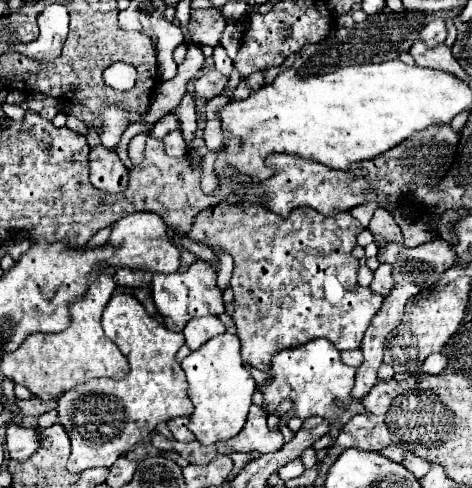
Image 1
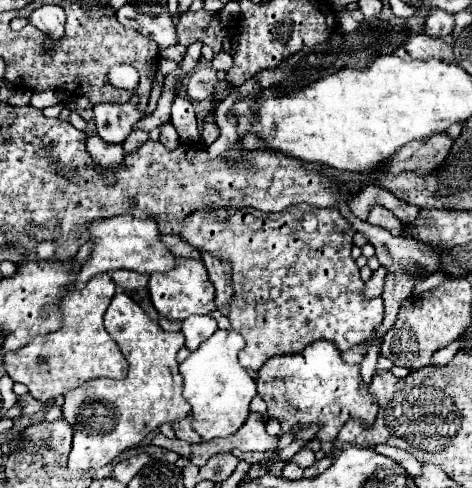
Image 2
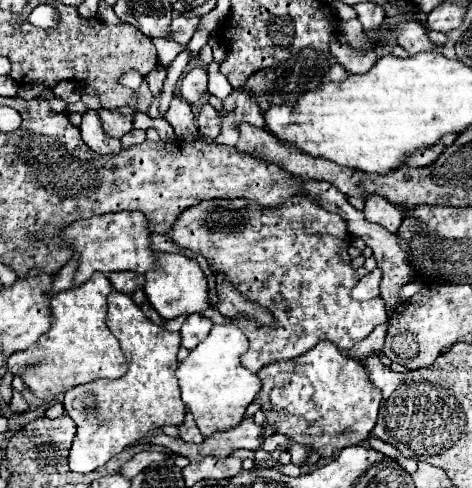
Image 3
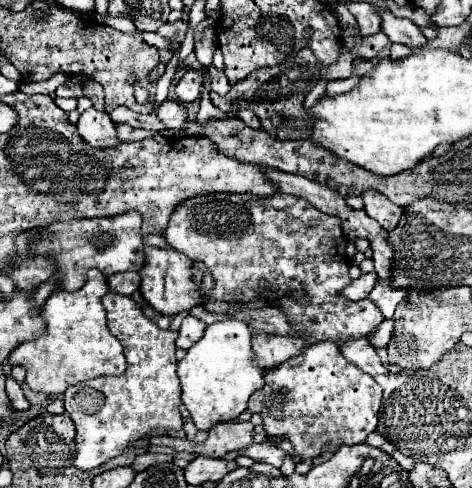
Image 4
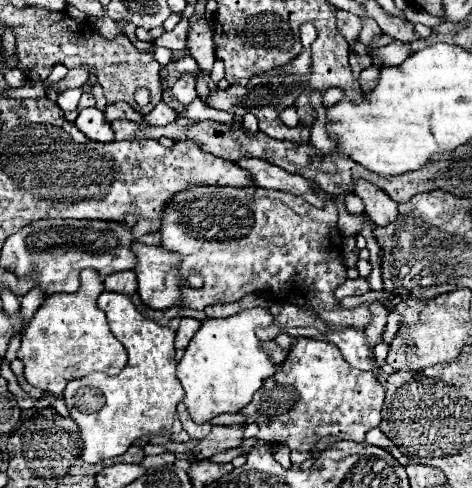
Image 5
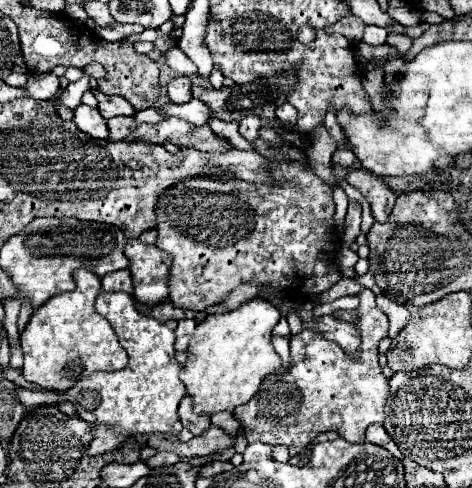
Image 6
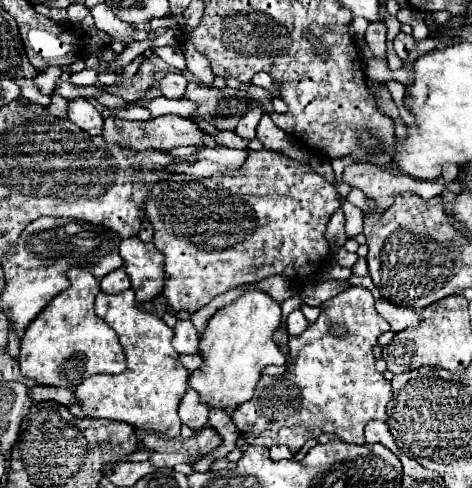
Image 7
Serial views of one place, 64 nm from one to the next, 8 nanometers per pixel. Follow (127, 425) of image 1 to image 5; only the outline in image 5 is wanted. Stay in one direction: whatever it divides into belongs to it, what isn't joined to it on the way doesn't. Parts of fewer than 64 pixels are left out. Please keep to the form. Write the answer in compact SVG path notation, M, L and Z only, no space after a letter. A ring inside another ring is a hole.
M102 292L98 308L106 314L112 334L126 348L128 364L116 376L92 372L80 380L72 380L64 390L66 406L84 440L82 458L88 464L124 454L126 448L140 436L158 432L176 434L182 430L176 406L182 402L184 390L176 378L174 330L144 318L134 308L132 300L118 292Z

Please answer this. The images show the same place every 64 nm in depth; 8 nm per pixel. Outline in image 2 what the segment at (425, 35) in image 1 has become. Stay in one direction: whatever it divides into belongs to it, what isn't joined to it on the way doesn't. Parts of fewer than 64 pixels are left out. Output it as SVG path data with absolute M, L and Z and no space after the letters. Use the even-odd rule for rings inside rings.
M440 8L430 10L430 14L426 18L426 24L424 24L424 32L428 36L436 36L436 38L452 34L452 30L454 30L454 18L456 18L456 14L444 12Z

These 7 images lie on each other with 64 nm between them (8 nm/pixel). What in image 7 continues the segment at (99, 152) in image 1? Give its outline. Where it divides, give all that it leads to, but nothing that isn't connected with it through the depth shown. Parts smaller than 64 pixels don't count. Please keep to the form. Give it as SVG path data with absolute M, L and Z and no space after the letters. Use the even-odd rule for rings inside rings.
M74 98L68 100L68 118L82 130L86 130L90 136L100 136L104 118L100 112L86 100L86 98Z

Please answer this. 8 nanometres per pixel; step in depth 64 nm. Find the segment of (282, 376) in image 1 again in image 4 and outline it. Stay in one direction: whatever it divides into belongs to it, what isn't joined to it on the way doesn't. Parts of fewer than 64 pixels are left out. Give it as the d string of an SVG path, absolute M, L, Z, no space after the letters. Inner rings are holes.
M336 342L310 344L298 356L272 368L264 376L264 380L266 380L264 388L260 388L256 396L252 396L252 400L248 402L248 410L252 414L262 416L262 424L268 438L290 440L300 462L316 458L326 444L338 448L342 444L366 442L366 436L378 426L378 412L382 406L382 388L372 380L372 376L368 376L366 372L358 370L354 364L344 360Z

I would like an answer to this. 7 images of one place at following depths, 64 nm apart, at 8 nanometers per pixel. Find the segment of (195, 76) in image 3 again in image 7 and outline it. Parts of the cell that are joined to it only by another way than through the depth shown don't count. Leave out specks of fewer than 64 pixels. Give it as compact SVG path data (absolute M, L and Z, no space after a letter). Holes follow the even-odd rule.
M166 72L164 78L160 80L158 88L160 92L166 96L166 98L172 98L172 100L180 100L184 98L184 92L186 92L186 76L182 76L180 72Z

